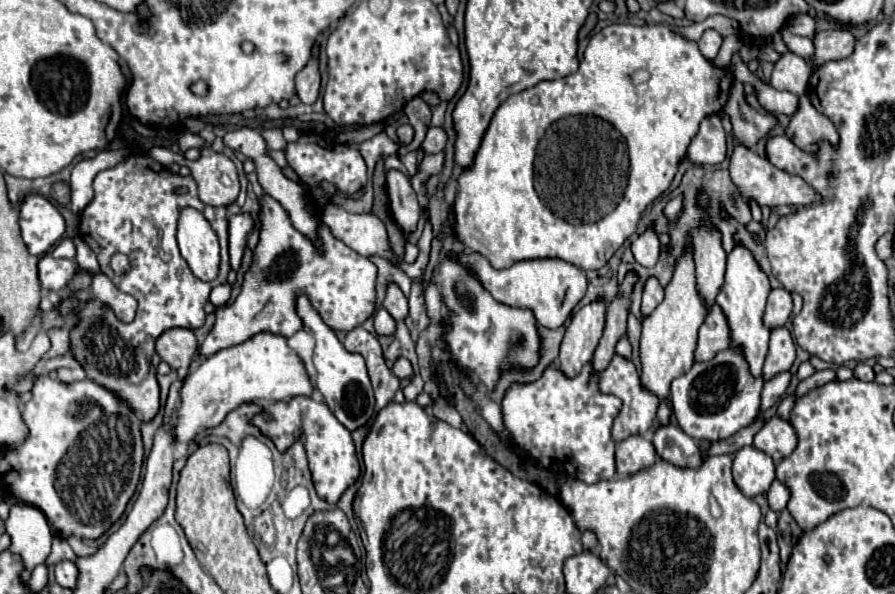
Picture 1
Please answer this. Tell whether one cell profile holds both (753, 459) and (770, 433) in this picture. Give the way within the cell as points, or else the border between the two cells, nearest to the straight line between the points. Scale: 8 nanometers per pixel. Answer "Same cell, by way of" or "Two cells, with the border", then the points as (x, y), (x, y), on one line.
Two cells, with the border (753, 446), (756, 447), (758, 451), (762, 451), (762, 453), (766, 453), (766, 455), (769, 455), (772, 458), (772, 461), (775, 463), (775, 466)

